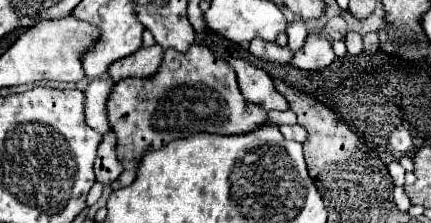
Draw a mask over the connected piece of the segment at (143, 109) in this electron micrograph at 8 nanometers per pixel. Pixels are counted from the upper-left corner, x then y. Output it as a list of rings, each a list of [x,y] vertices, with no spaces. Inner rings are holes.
[[[193,43],[185,53],[175,51],[171,47],[165,49],[163,59],[161,59],[161,67],[151,77],[117,81],[111,91],[111,97],[107,101],[107,115],[109,115],[109,125],[117,135],[117,159],[123,165],[123,173],[119,175],[117,181],[111,183],[113,189],[121,189],[125,185],[131,185],[135,179],[139,159],[147,151],[159,149],[173,139],[193,135],[197,131],[217,133],[217,135],[247,133],[247,131],[253,131],[253,127],[257,129],[259,125],[267,123],[267,111],[261,109],[259,105],[247,103],[243,99],[233,67],[227,61],[217,59],[205,45],[197,45],[197,43]]]

